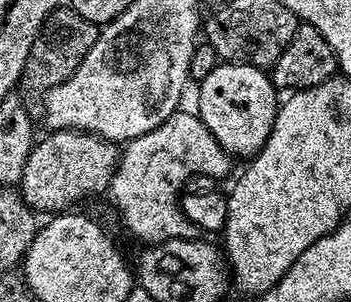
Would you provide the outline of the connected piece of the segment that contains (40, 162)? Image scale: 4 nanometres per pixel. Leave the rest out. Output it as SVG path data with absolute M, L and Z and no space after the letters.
M52 130L43 140L32 146L29 157L25 161L23 172L19 174L17 192L23 203L35 213L63 213L68 210L70 203L91 195L94 191L102 192L115 169L117 162L116 144L100 139L97 135L90 135L87 131L56 131Z

